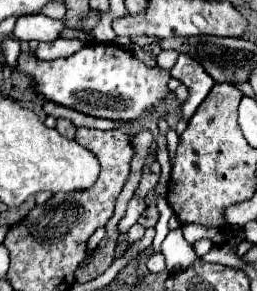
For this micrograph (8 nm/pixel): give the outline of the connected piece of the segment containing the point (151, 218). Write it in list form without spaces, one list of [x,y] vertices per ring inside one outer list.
[[[154,204],[148,206],[147,210],[143,212],[143,216],[139,218],[139,222],[141,222],[145,228],[155,226],[155,224],[157,224],[157,220],[159,220],[159,212],[157,212],[157,208]]]

